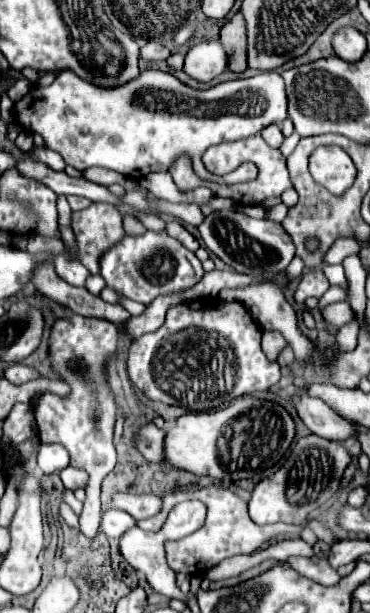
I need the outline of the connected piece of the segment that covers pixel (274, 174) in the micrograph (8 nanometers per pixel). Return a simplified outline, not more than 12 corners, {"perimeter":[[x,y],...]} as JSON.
{"perimeter":[[260,134],[252,142],[258,178],[210,184],[216,196],[242,206],[294,188],[286,158]]}

